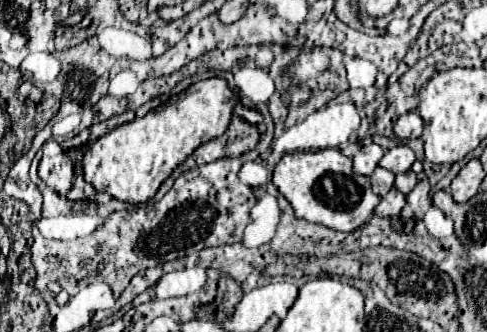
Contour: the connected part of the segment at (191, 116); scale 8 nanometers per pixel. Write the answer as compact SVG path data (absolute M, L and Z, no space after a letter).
M211 77L205 81L197 81L185 91L181 91L173 103L169 103L163 109L153 109L149 111L143 119L135 119L131 123L125 123L123 127L117 127L115 131L103 135L97 139L85 153L83 157L83 175L85 181L91 183L99 193L109 193L117 201L125 203L147 203L161 183L205 141L211 141L215 137L221 137L225 129L231 123L233 107L237 105L233 89L227 85L223 77Z

